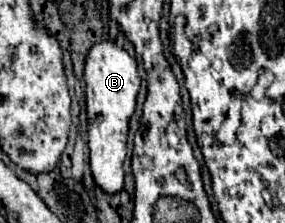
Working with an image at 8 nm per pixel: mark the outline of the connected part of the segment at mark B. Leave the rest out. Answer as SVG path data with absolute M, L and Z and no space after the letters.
M101 40L87 54L85 80L87 80L85 98L89 116L91 174L107 194L115 194L123 188L123 162L127 156L129 120L137 108L141 76L135 58L125 48L117 46L113 40Z

